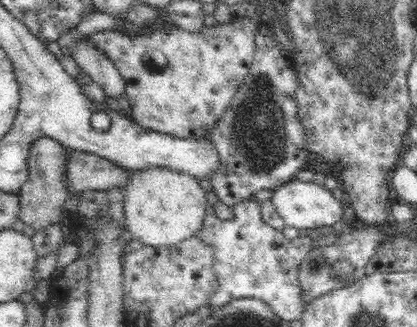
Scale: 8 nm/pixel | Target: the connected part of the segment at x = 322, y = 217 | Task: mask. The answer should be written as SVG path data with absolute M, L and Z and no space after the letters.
M293 178L287 181L279 189L274 190L271 198L271 203L275 207L281 219L285 221L285 225L295 229L314 229L334 227L335 224L352 217L350 206L347 201L337 200L333 196L327 186L315 184L315 182L300 182L298 179Z

